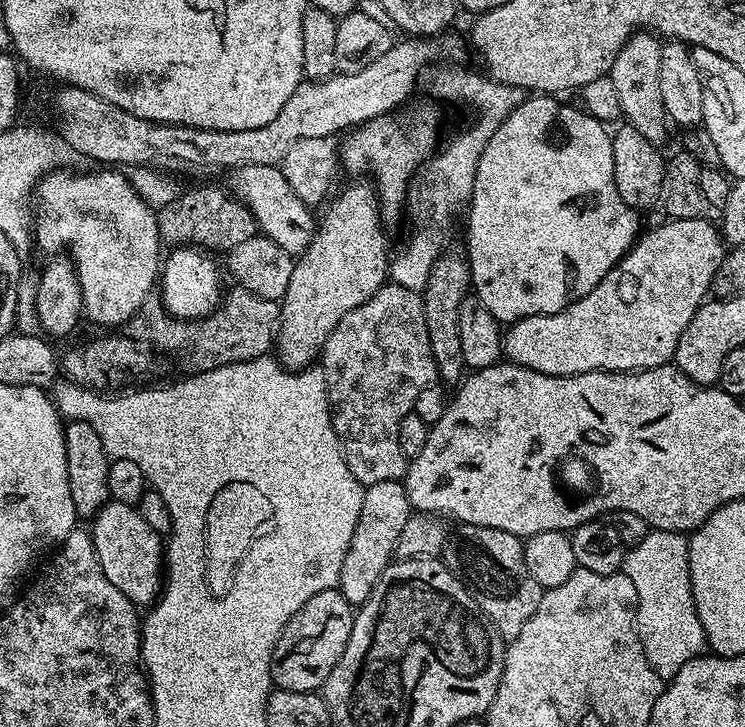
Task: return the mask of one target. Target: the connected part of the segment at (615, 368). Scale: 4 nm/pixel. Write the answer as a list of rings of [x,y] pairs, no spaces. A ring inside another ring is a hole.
[[[704,218],[692,220],[669,219],[666,222],[668,224],[660,224],[657,228],[650,229],[649,232],[647,229],[633,244],[631,250],[608,271],[606,278],[602,278],[602,282],[598,282],[598,286],[594,286],[594,290],[590,290],[590,294],[586,294],[586,298],[558,310],[558,314],[527,316],[515,321],[509,327],[512,329],[509,332],[507,329],[503,333],[503,355],[509,361],[520,364],[523,368],[538,370],[542,374],[550,374],[551,376],[573,376],[574,374],[586,374],[587,372],[641,372],[644,368],[657,368],[669,363],[676,355],[678,338],[682,338],[682,330],[686,330],[686,326],[690,326],[690,318],[694,318],[694,314],[700,308],[700,305],[705,303],[712,281],[716,279],[720,271],[720,261],[726,255],[726,245],[721,237],[719,227],[715,223],[707,224],[705,220]]]

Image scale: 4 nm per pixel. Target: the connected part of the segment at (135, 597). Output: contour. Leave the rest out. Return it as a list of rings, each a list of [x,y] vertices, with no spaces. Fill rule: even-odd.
[[[109,499],[90,520],[92,545],[98,554],[98,566],[113,586],[137,606],[151,606],[160,598],[166,579],[166,544],[161,533],[150,530],[139,507]]]

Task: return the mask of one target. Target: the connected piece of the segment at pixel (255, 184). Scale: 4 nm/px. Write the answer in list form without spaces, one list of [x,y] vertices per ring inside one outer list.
[[[277,165],[233,168],[227,173],[226,179],[228,191],[248,207],[250,214],[254,214],[256,227],[263,235],[278,242],[278,246],[282,246],[282,250],[294,258],[307,250],[315,236],[313,211],[294,193],[294,186],[286,182],[283,171]]]

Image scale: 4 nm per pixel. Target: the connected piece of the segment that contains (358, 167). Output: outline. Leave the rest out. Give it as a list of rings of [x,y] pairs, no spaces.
[[[416,108],[404,119],[402,124],[396,124],[395,115],[383,115],[375,120],[366,121],[359,127],[354,127],[343,137],[338,148],[338,160],[348,172],[353,172],[353,177],[360,178],[363,172],[369,172],[373,176],[374,187],[378,197],[380,215],[385,221],[401,219],[406,208],[406,197],[408,195],[408,181],[411,180],[416,169],[437,151],[436,144],[436,114],[430,108]]]

